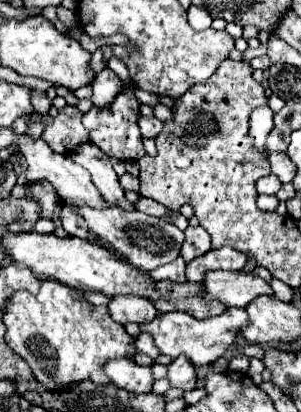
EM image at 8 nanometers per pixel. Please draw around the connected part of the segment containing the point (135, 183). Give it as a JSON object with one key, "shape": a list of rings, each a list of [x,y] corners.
{"shape":[[[124,173],[124,175],[120,177],[120,185],[122,185],[124,191],[140,193],[140,181],[138,181],[138,177],[132,177],[130,173]]]}

